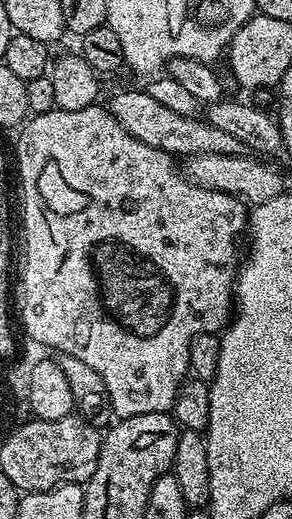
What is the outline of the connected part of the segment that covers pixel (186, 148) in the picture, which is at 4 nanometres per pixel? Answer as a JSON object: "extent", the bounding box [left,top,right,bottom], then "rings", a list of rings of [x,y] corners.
{"extent":[108,90,251,157],"rings":[[[124,90],[118,93],[111,102],[108,102],[108,109],[120,125],[129,132],[132,137],[156,147],[166,153],[175,156],[197,156],[208,155],[236,155],[238,157],[249,157],[251,147],[239,140],[236,136],[216,128],[211,121],[200,120],[196,116],[186,116],[166,108],[157,100],[150,97],[146,90]]]}

